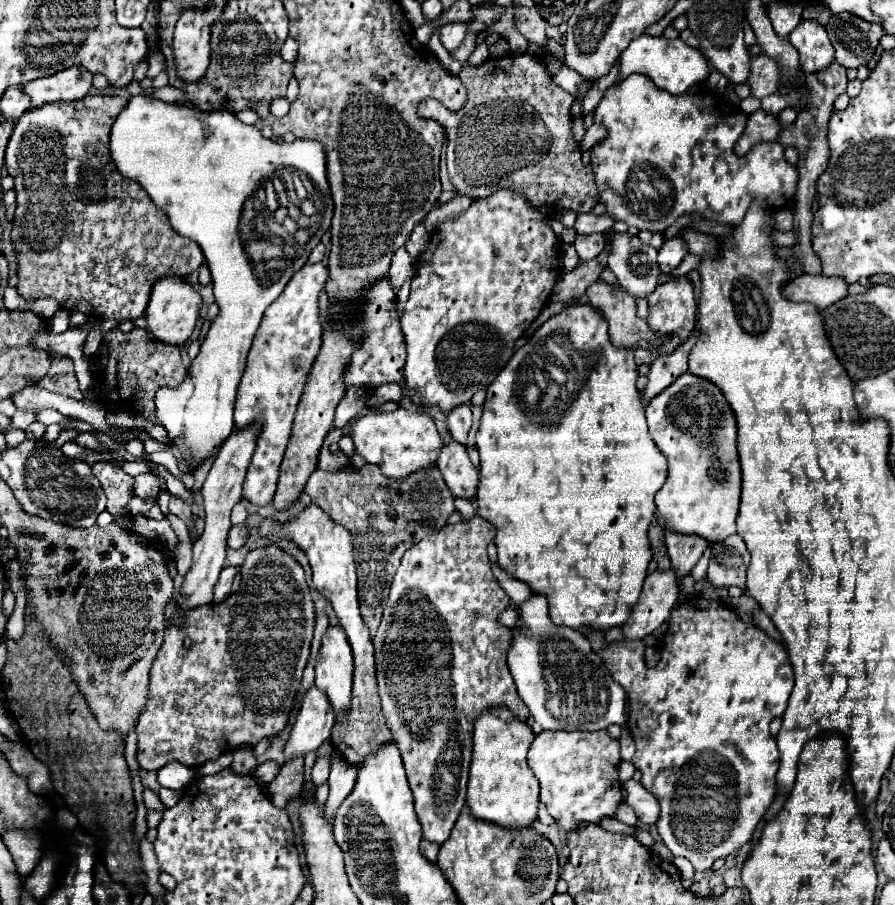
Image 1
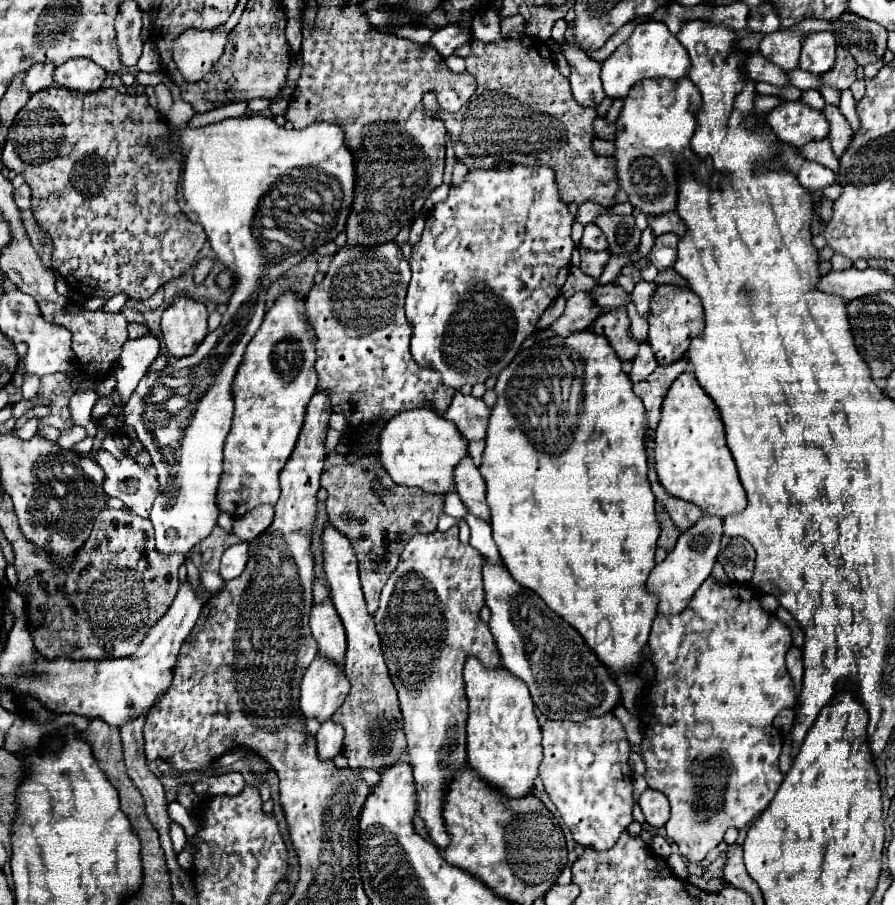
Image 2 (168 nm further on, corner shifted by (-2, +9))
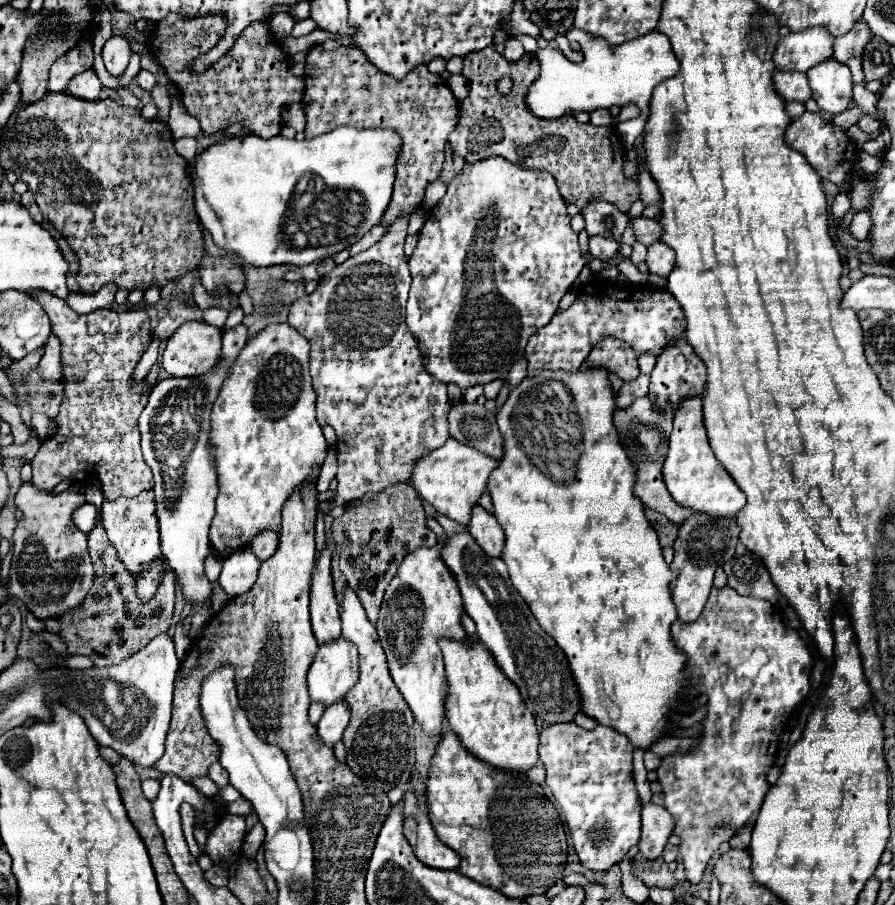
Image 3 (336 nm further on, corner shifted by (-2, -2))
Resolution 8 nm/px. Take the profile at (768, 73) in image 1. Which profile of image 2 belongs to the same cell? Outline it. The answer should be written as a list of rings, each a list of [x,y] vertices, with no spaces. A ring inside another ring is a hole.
[[[780,29],[774,33],[768,33],[760,43],[760,53],[786,73],[794,71],[798,67],[800,47],[802,47],[802,33],[792,33],[788,29]]]

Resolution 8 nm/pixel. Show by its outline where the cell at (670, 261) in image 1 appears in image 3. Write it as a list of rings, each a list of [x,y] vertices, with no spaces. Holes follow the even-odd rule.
[[[658,242],[658,244],[654,244],[654,246],[650,246],[650,248],[648,248],[646,264],[648,264],[648,270],[650,270],[650,274],[666,278],[666,276],[672,272],[674,264],[676,264],[674,250],[672,250],[668,244],[664,244],[664,242]]]

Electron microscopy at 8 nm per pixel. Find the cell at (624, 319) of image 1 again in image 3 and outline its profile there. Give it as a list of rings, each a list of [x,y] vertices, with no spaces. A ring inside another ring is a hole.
[[[604,338],[588,356],[584,362],[586,368],[604,368],[610,374],[616,374],[624,382],[630,382],[638,378],[638,358],[636,352],[622,340],[616,338]]]

